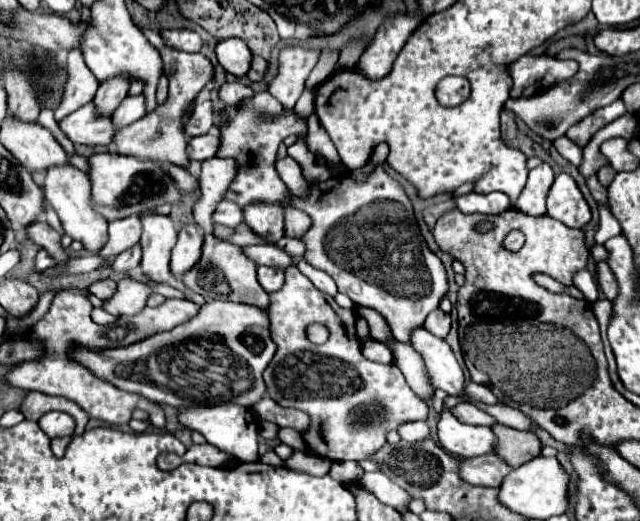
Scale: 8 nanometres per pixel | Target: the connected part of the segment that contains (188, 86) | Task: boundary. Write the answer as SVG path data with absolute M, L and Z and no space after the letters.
M142 28L147 40L159 50L165 66L165 74L169 78L169 96L165 104L159 104L151 114L145 114L145 118L139 118L139 122L133 122L127 128L119 128L115 134L115 144L119 154L129 154L141 160L155 160L155 162L171 162L179 166L189 166L187 158L187 138L183 134L183 118L187 112L187 106L197 98L197 94L213 80L213 64L199 52L181 52L167 48L167 44L161 40L159 32L153 32L148 28Z

